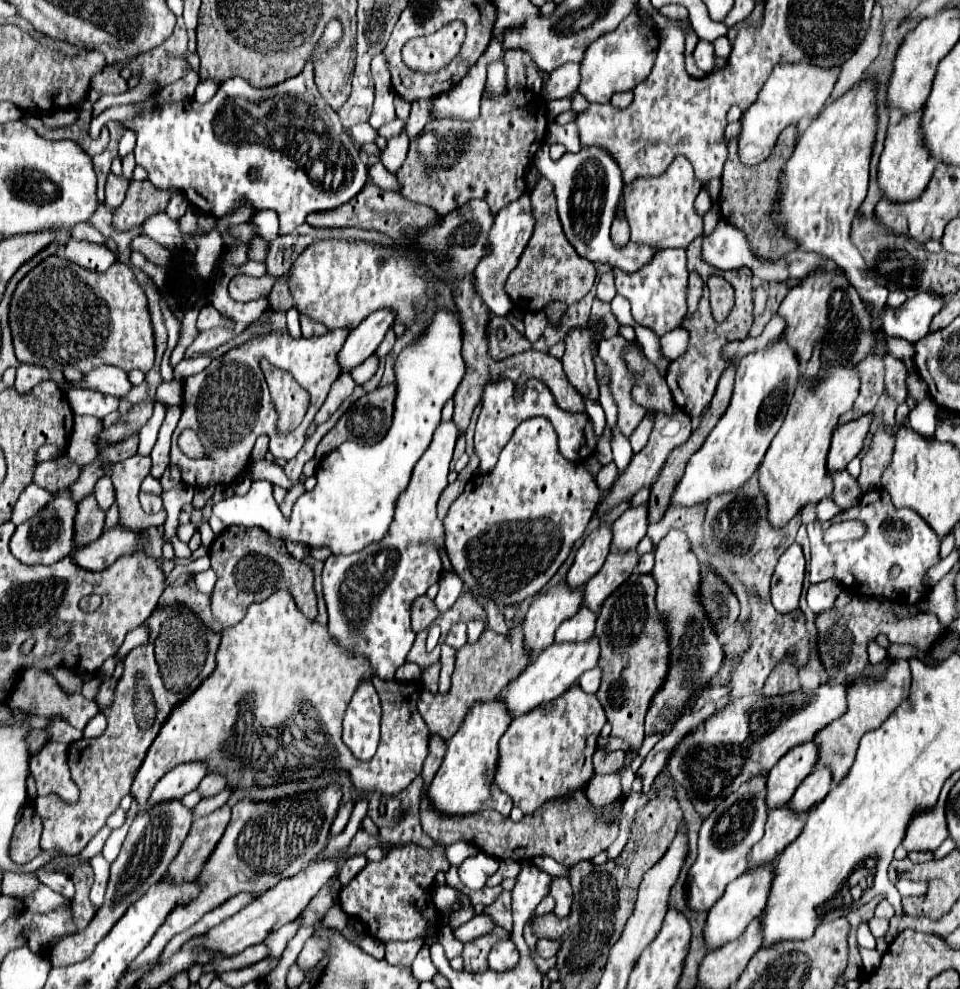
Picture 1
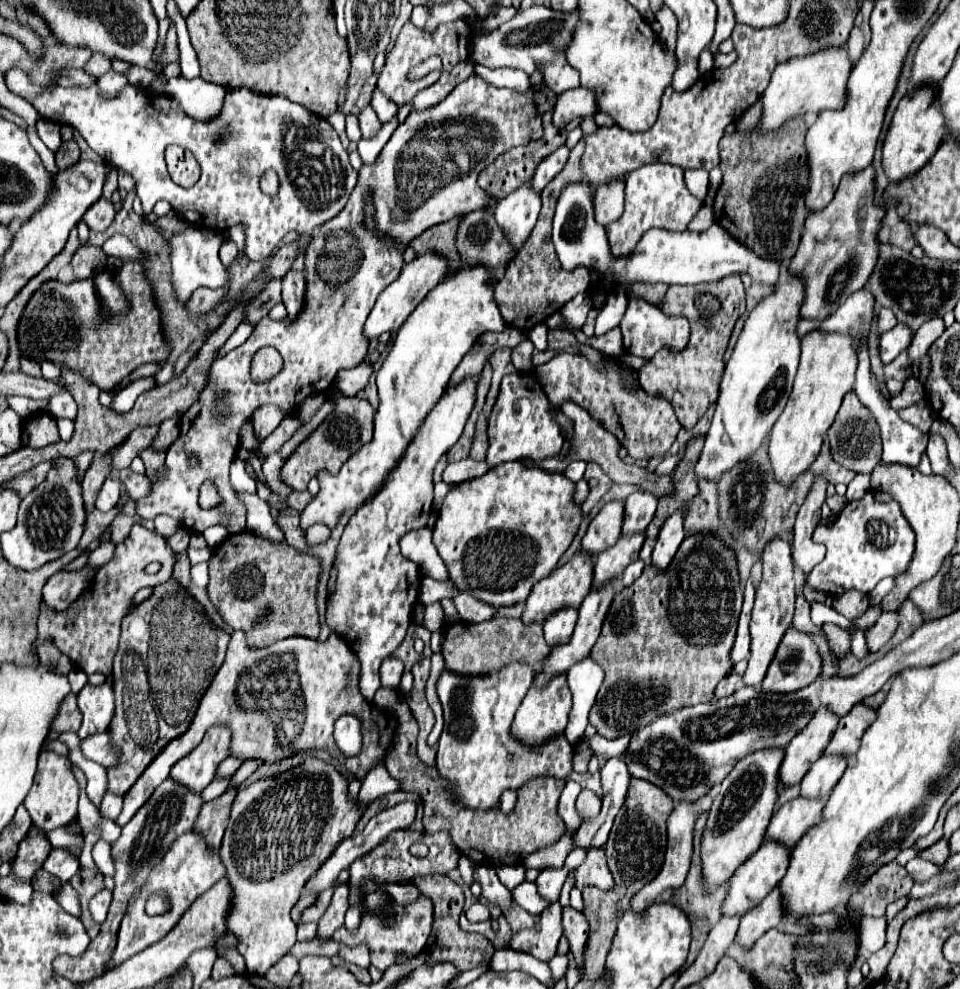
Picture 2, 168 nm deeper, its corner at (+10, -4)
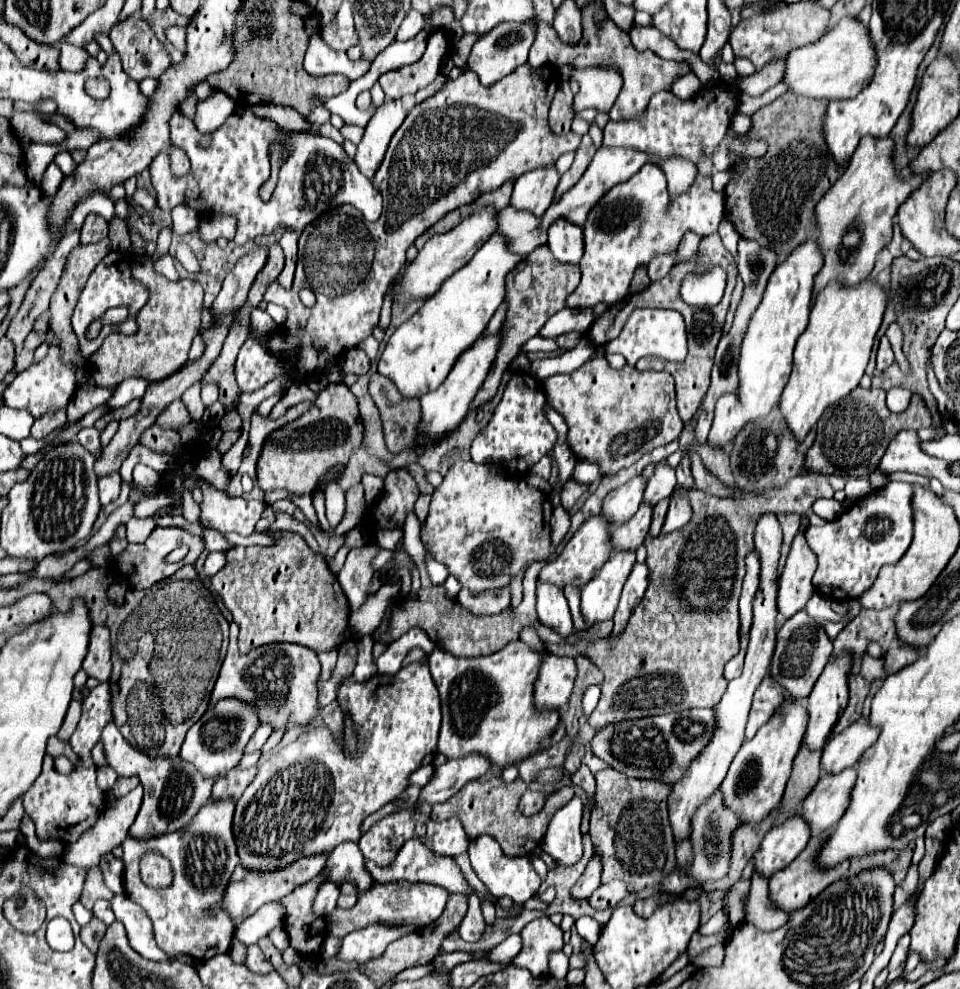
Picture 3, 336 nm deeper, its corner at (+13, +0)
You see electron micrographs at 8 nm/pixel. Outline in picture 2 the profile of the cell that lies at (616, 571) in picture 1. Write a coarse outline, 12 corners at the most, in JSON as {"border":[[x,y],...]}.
{"border":[[644,533],[622,535],[598,553],[594,587],[620,577],[638,559]]}

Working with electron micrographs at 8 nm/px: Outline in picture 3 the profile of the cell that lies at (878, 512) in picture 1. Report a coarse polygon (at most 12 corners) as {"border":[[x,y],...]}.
{"border":[[889,483],[805,539],[813,585],[855,599],[913,537],[911,485]]}

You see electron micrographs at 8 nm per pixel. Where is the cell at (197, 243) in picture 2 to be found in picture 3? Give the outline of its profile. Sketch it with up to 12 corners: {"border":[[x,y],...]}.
{"border":[[233,219],[199,221],[199,239],[209,245],[219,237],[233,239]]}

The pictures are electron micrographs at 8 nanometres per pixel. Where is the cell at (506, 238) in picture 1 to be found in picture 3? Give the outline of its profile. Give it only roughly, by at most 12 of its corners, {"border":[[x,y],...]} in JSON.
{"border":[[555,167],[523,173],[509,205],[543,215],[559,183]]}

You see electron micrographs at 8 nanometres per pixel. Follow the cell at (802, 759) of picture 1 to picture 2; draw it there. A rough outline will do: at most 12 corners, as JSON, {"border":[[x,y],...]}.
{"border":[[820,707],[790,741],[780,783],[804,779],[836,731],[838,715]]}

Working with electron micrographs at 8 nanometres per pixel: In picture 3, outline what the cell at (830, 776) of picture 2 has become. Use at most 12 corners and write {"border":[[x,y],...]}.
{"border":[[861,717],[831,737],[821,753],[821,773],[853,767],[877,739]]}

